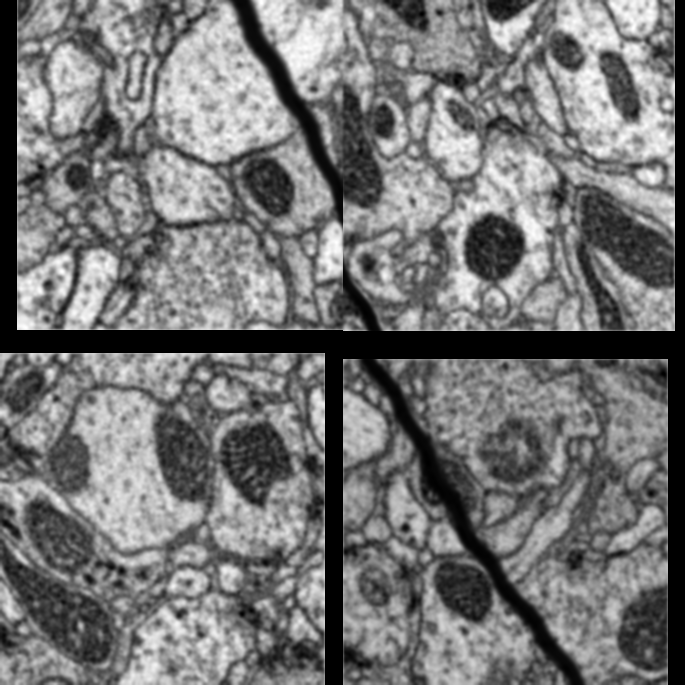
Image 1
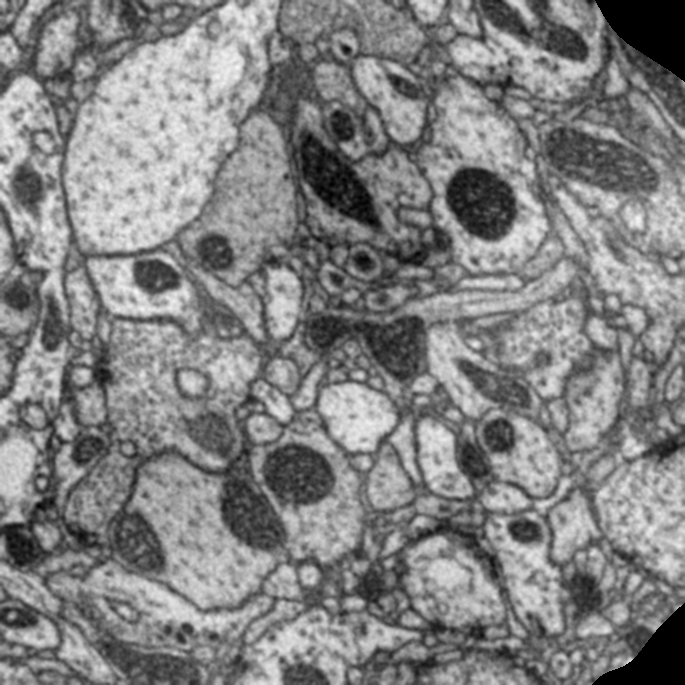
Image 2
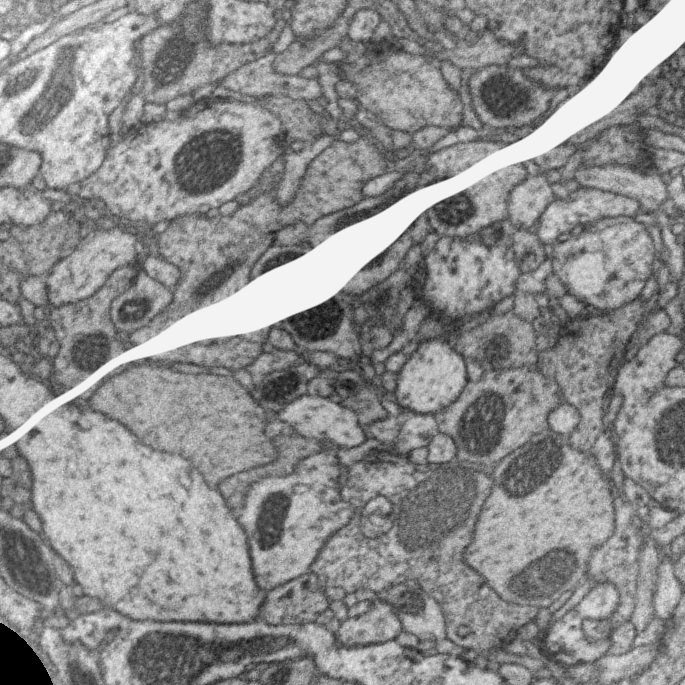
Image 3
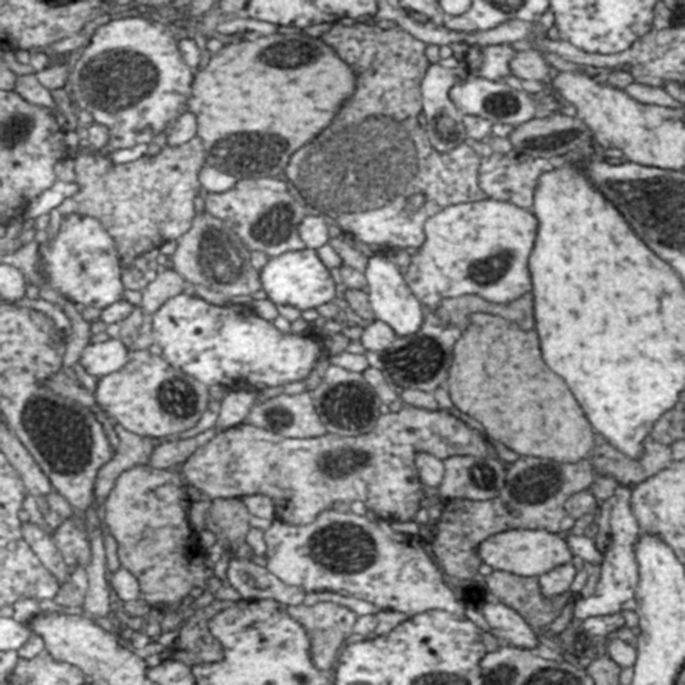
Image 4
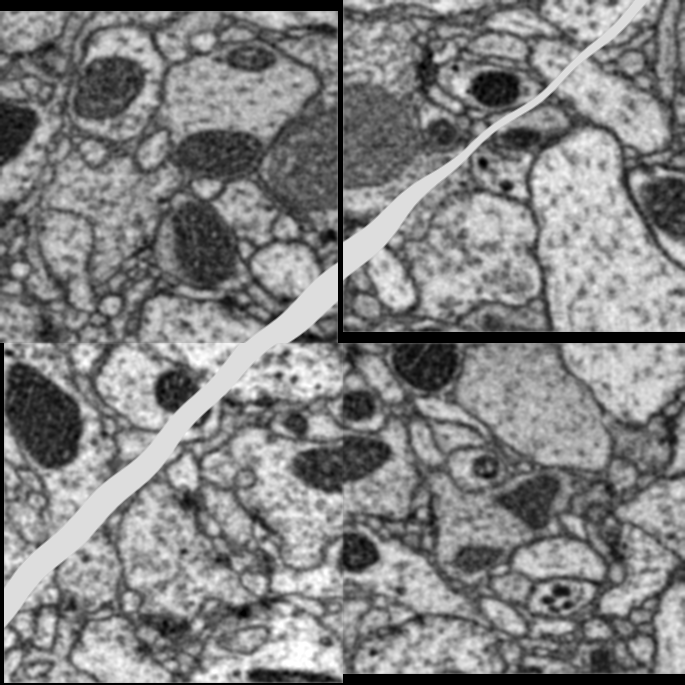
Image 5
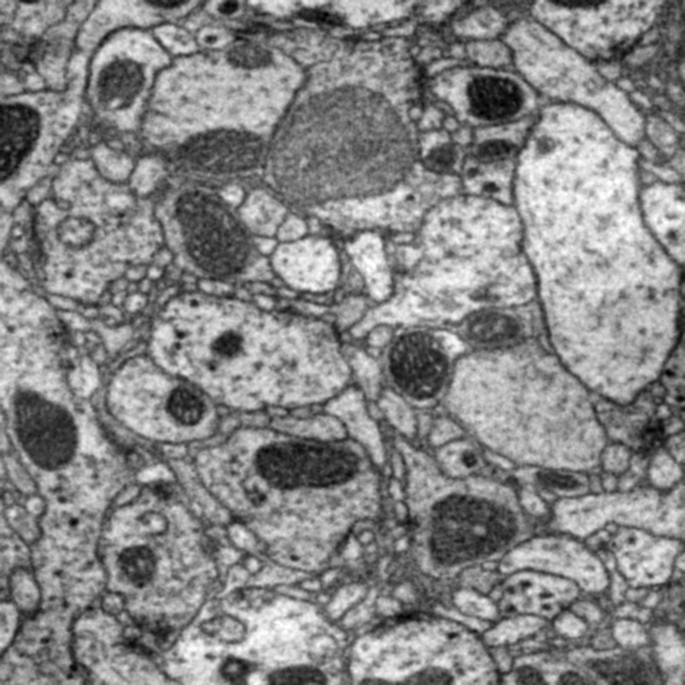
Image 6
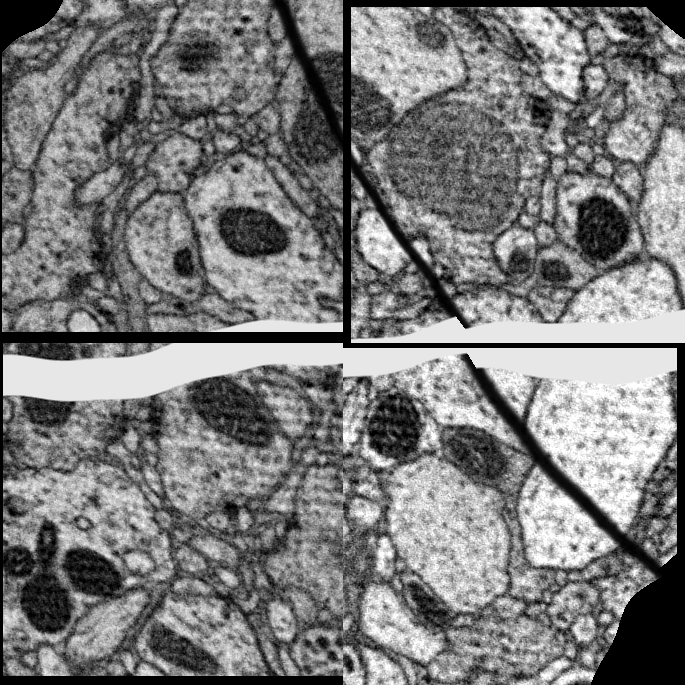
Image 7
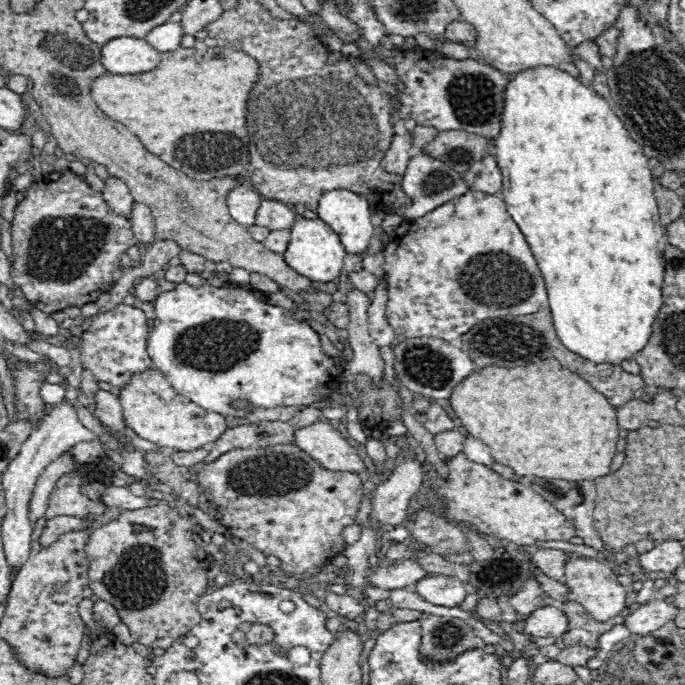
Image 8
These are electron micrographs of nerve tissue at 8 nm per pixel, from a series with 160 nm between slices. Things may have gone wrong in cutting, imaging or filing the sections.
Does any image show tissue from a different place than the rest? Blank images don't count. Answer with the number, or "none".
none

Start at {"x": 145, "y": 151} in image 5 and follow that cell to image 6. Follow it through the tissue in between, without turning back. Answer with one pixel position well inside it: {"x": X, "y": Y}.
{"x": 149, "y": 174}

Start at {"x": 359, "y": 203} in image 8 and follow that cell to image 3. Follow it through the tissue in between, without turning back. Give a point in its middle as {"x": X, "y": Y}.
{"x": 316, "y": 418}

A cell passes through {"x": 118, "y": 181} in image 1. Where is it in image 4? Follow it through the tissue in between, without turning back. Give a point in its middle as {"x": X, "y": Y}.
{"x": 509, "y": 176}

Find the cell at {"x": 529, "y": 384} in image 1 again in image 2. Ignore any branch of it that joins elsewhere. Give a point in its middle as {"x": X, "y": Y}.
{"x": 555, "y": 329}

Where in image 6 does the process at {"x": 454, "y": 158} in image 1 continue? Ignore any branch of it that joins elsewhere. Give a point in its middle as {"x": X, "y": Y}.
{"x": 561, "y": 555}

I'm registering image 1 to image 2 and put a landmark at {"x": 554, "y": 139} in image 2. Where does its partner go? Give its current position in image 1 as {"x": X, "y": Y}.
{"x": 586, "y": 202}

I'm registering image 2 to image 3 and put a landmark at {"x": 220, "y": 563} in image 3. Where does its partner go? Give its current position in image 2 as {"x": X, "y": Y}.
{"x": 124, "y": 237}

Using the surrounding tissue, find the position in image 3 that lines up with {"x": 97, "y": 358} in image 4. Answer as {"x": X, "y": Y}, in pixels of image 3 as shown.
{"x": 536, "y": 193}

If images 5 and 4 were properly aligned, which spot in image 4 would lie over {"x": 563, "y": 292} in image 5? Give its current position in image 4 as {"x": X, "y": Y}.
{"x": 553, "y": 291}

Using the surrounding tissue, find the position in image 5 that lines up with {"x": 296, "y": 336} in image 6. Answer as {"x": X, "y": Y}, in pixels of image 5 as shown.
{"x": 307, "y": 343}

